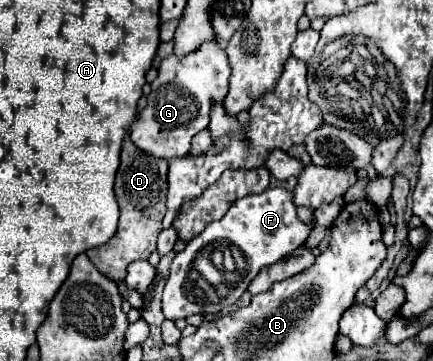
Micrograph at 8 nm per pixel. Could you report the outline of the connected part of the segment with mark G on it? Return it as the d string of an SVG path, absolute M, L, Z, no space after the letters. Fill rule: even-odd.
M218 41L202 43L194 53L186 55L186 59L178 59L176 55L164 59L158 69L158 77L152 81L148 105L138 113L136 123L130 127L132 143L140 151L166 161L188 155L192 137L208 127L210 105L222 103L226 97L228 75L228 55L224 45Z

